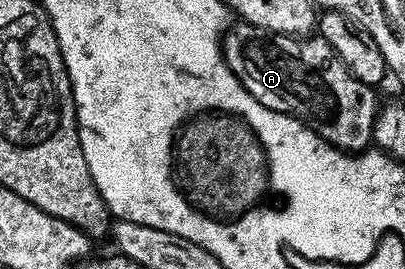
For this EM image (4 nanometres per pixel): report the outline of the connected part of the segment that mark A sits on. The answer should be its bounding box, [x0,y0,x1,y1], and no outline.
[222,22,380,154]

